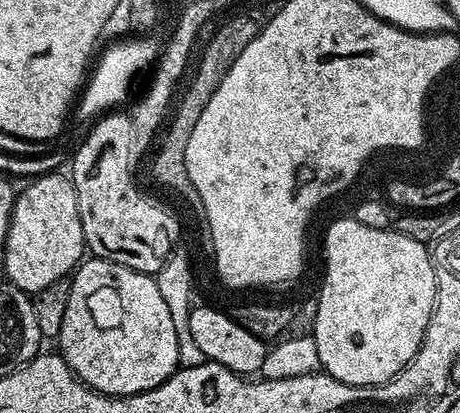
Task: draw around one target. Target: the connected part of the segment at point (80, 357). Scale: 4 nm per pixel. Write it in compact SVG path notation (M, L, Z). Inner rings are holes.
M90 256L73 271L69 282L70 291L66 294L66 307L58 326L56 350L70 365L75 378L100 394L125 396L154 390L174 375L180 366L176 328L172 325L168 304L164 304L164 296L160 296L158 283L151 275Z

